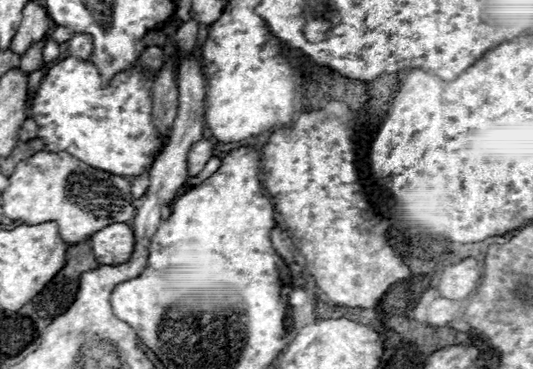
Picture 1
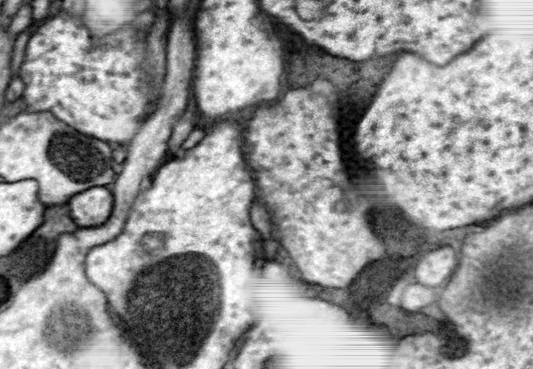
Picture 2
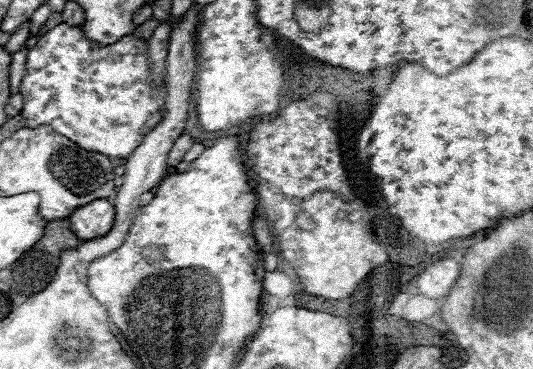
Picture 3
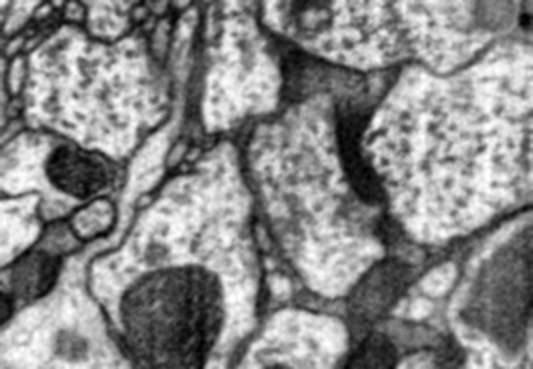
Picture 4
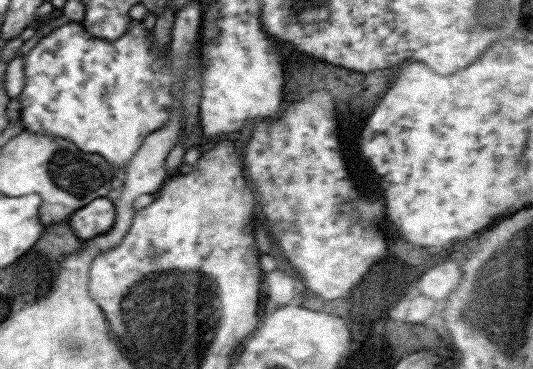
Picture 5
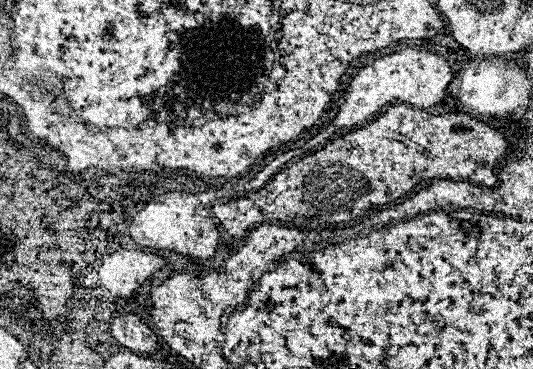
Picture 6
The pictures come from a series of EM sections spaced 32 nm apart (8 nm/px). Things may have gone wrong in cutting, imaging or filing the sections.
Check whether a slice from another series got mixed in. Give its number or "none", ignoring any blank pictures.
6

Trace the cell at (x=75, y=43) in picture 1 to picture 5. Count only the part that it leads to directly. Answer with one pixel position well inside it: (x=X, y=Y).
(x=76, y=9)

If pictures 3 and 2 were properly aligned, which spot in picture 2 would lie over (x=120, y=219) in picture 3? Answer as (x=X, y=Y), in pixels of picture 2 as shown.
(x=119, y=206)

